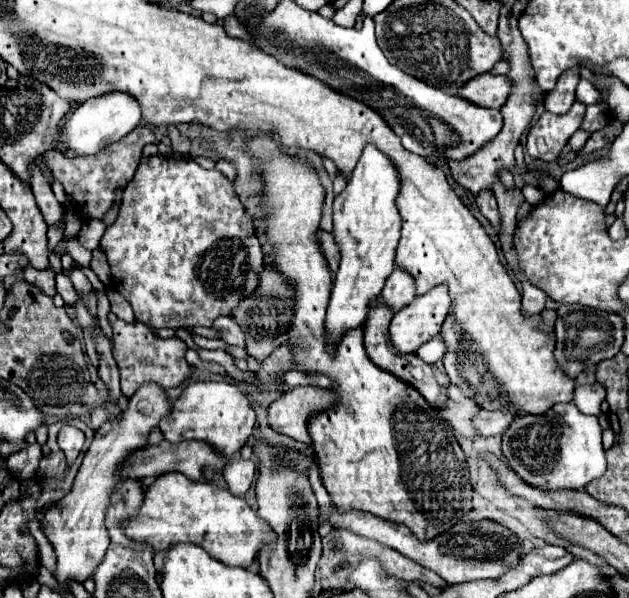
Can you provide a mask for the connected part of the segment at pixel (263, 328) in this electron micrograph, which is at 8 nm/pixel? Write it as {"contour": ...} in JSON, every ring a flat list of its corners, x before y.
{"contour":[[265,262,263,274,259,278,259,288,255,290,255,296,249,296,249,300,243,300,243,304,239,304,239,308,235,308,235,312,231,314,235,318,235,322,247,332,247,348,245,350,253,358,257,358,259,362,265,360,267,356,271,356,273,350,277,350,279,346,283,346,287,342,287,328,291,328,291,316,295,316,295,312,291,314,291,288,285,280,287,278,281,276,271,262]]}

